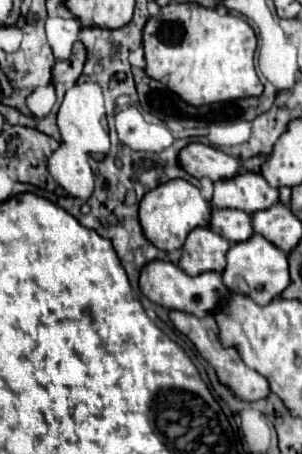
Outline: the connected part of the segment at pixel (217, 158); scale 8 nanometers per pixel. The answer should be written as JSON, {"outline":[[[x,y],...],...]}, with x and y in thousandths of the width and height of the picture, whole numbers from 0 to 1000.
{"outline":[[[659,311],[626,315],[593,333],[593,363],[639,390],[692,390],[699,399],[765,394],[798,381],[798,359],[785,346],[765,346],[699,319]]]}

